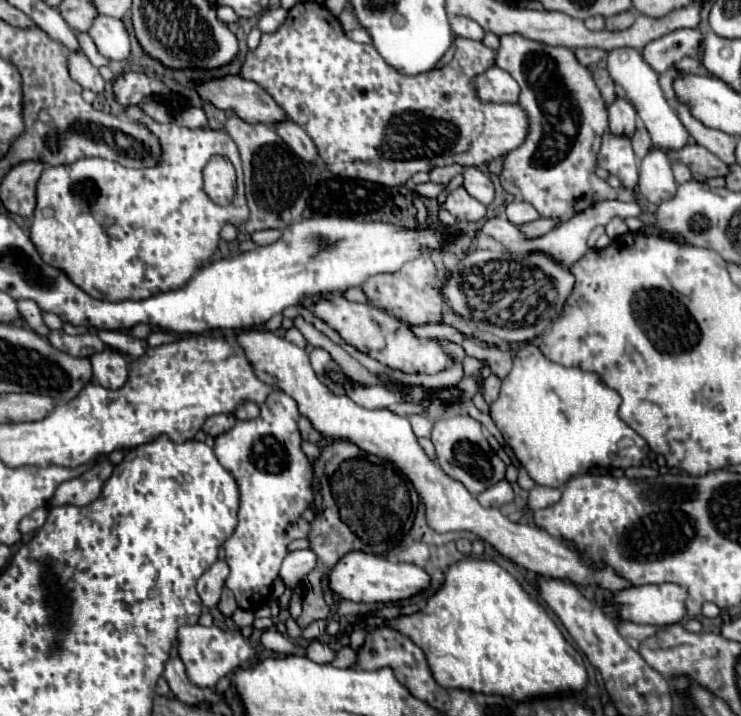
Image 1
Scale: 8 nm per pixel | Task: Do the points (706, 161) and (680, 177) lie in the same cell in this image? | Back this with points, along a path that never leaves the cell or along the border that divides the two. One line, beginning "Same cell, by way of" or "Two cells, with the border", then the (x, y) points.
Two cells, with the border (672, 162), (679, 160), (682, 161), (684, 164), (687, 164), (691, 168), (694, 180)

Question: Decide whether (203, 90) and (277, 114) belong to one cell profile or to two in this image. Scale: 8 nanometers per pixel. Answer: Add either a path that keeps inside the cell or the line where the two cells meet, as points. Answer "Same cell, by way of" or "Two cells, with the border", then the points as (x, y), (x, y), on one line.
Same cell, by way of (232, 99)

